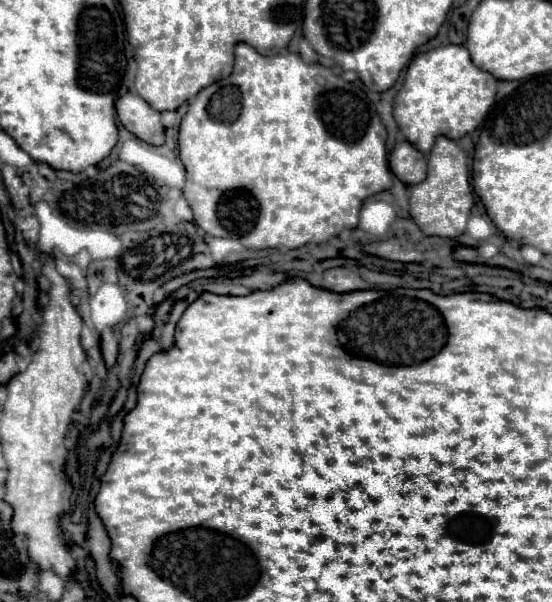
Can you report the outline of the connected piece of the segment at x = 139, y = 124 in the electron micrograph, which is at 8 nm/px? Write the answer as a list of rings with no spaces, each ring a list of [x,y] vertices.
[[[124,94],[116,102],[118,118],[126,130],[140,140],[160,146],[164,144],[164,126],[160,124],[160,112],[152,110],[138,94]]]

